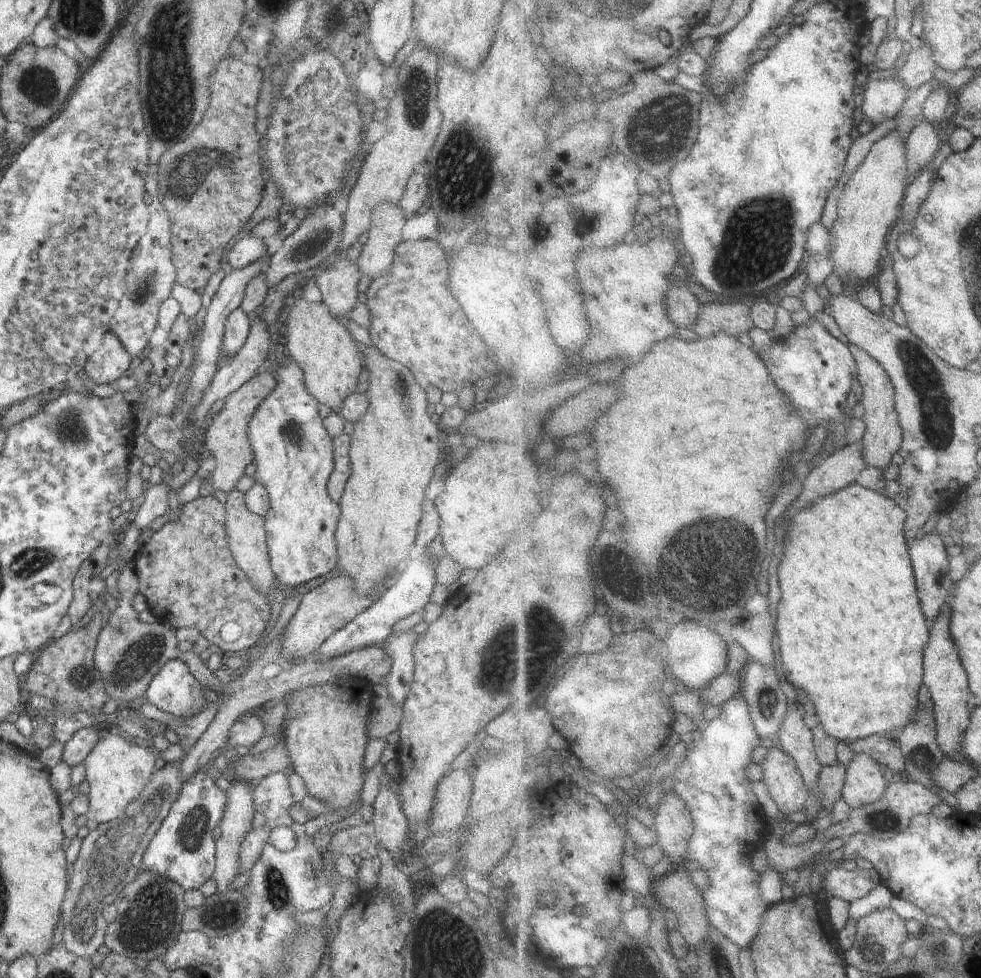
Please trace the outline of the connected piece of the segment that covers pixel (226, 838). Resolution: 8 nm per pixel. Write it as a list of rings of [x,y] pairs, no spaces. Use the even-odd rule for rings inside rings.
[[[233,777],[230,778],[231,785],[226,791],[226,812],[224,812],[224,816],[220,821],[220,838],[215,841],[216,846],[216,864],[214,869],[214,882],[216,882],[217,892],[226,892],[228,891],[234,882],[234,878],[238,876],[240,872],[240,860],[238,860],[238,852],[240,850],[240,846],[242,841],[248,836],[248,832],[252,828],[252,820],[254,819],[254,814],[256,810],[254,810],[254,785],[255,783],[248,783],[240,781],[239,779],[235,779]]]

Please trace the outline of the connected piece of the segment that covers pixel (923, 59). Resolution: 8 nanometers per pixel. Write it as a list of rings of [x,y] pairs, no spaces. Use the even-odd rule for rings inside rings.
[[[923,42],[920,50],[909,50],[910,54],[904,59],[900,65],[900,78],[904,78],[913,91],[917,88],[932,82],[934,78],[934,70],[938,68],[938,64],[932,58],[930,48]]]

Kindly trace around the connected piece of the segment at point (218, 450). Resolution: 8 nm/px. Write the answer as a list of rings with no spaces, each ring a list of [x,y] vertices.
[[[272,367],[260,372],[260,374],[255,374],[246,384],[237,388],[225,398],[226,402],[223,409],[219,414],[213,415],[210,422],[206,424],[201,435],[201,441],[204,441],[204,444],[208,447],[211,452],[210,456],[214,458],[216,464],[211,475],[208,476],[209,483],[214,491],[233,491],[236,482],[244,475],[246,466],[254,461],[254,452],[250,448],[248,438],[250,420],[252,420],[252,414],[258,408],[258,404],[274,390],[274,386],[276,386],[276,376],[274,376]]]

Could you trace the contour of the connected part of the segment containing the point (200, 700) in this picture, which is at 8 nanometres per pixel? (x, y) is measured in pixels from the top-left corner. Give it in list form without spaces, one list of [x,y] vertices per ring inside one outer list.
[[[170,658],[163,664],[145,692],[152,704],[178,718],[195,715],[208,703],[208,693],[203,685],[178,658]]]

